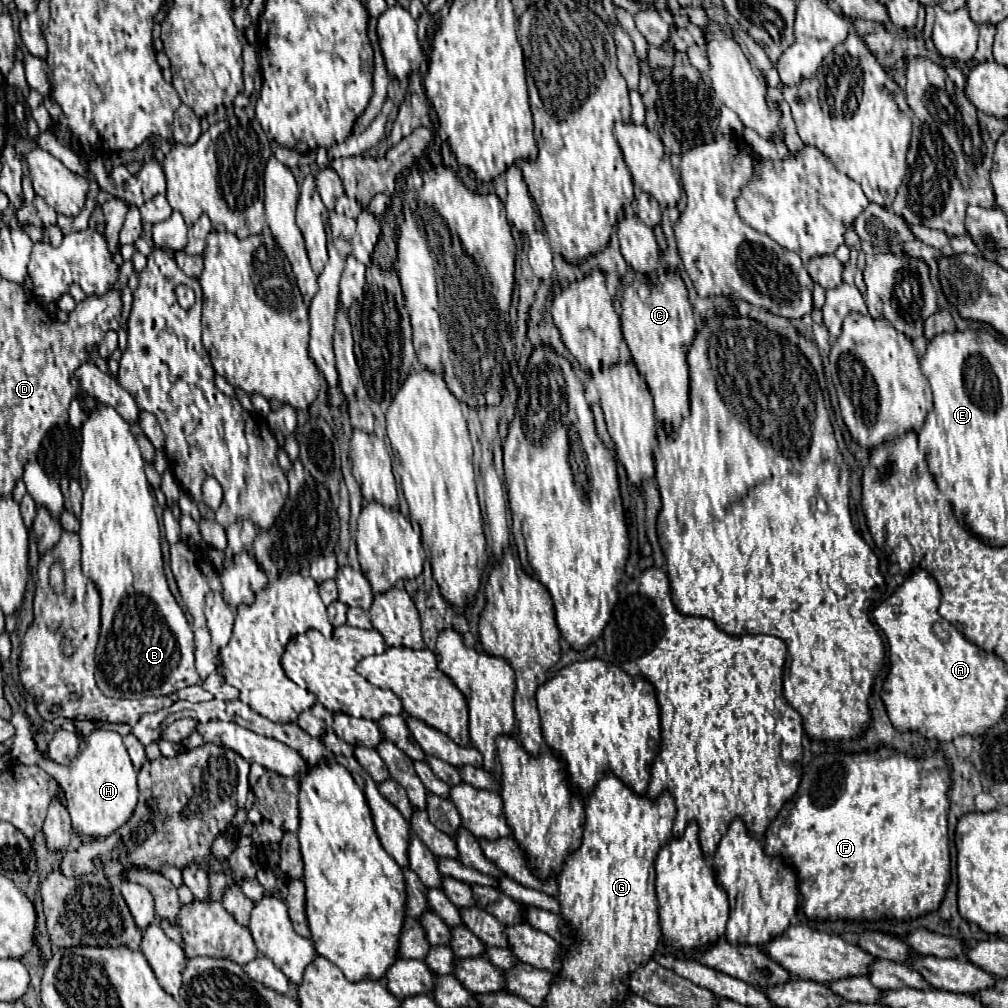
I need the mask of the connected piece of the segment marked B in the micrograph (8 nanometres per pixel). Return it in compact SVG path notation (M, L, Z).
M99 405L95 407L95 411L89 415L89 419L83 423L81 427L81 435L83 435L83 443L81 443L80 454L80 470L79 482L83 487L83 511L79 517L79 537L81 537L81 545L83 545L83 573L89 575L89 579L95 583L99 595L101 595L101 631L99 631L99 645L95 651L95 679L97 679L97 687L103 691L103 695L113 697L113 699L143 699L143 697L171 697L173 693L177 693L183 687L189 685L199 685L199 675L195 671L195 657L193 657L193 631L187 623L185 613L181 611L181 607L177 605L175 597L169 591L167 585L167 577L163 571L163 555L161 555L161 533L159 533L159 523L157 523L157 515L153 509L153 497L151 497L151 489L149 489L149 481L145 477L143 471L143 457L139 451L139 445L133 437L133 433L129 431L129 423L111 407Z

